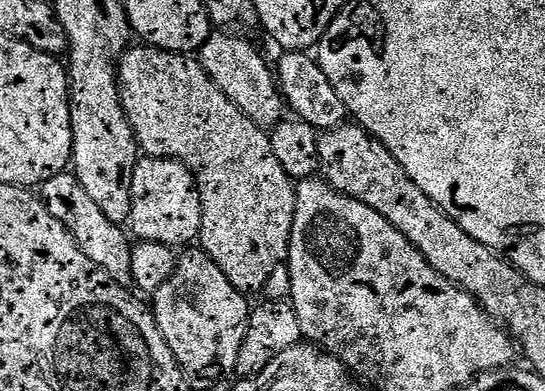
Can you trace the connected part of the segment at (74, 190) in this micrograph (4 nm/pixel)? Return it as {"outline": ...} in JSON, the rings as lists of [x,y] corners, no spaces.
{"outline":[[[72,171],[60,172],[55,174],[55,178],[45,181],[40,185],[39,195],[44,200],[51,218],[59,218],[59,222],[63,222],[63,226],[67,226],[67,230],[71,234],[71,238],[75,238],[79,250],[83,250],[83,254],[87,254],[87,258],[91,258],[91,262],[95,262],[95,266],[99,266],[99,270],[106,272],[116,284],[132,285],[133,244],[126,229],[120,224],[111,222],[103,214],[103,210],[99,210],[99,206],[95,206],[95,201],[88,196],[87,190],[83,190],[83,186]]]}

